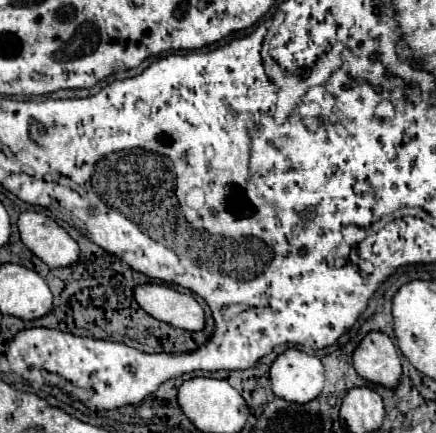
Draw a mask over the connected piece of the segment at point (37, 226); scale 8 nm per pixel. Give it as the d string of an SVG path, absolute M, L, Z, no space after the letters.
M24 211L18 215L16 225L22 243L50 269L78 261L76 241L50 217L36 211Z

